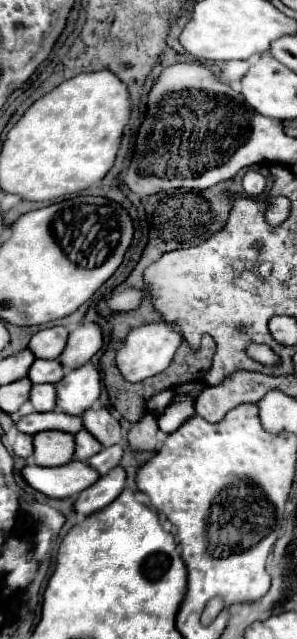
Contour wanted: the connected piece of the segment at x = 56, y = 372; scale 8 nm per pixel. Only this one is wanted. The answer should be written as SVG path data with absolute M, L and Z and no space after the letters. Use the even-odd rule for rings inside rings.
M34 360L30 372L28 372L30 380L62 380L64 378L64 366L60 364L60 360Z

